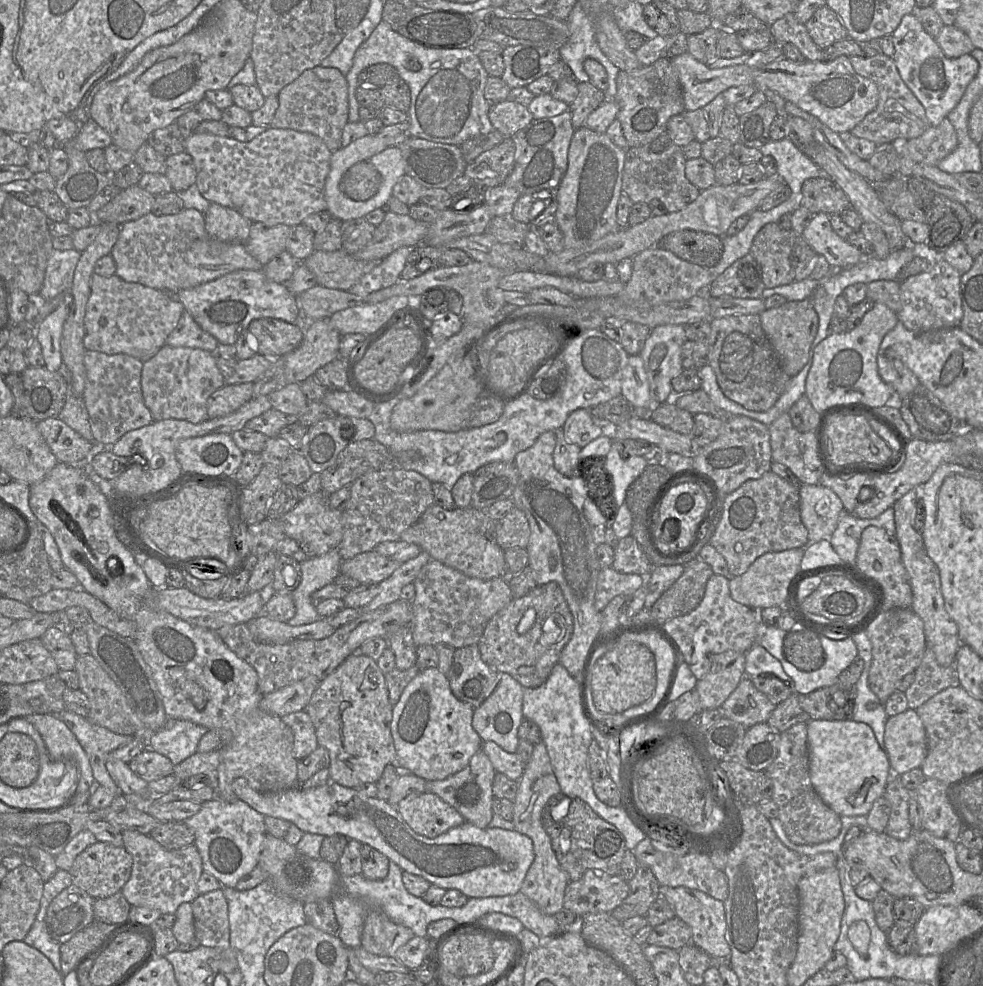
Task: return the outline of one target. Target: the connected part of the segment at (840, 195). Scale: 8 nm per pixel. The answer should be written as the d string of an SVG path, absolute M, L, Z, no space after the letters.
M828 176L806 179L800 192L800 205L813 214L840 215L851 207L845 192Z

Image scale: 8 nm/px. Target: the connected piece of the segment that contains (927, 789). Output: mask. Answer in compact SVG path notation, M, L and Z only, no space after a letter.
M926 778L911 793L918 802L922 828L934 836L948 839L956 844L963 829L946 799L945 788L946 783Z

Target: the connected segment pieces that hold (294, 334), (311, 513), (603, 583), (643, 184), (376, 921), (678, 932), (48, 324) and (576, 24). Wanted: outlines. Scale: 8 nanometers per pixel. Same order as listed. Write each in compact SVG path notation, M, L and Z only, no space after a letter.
M275 318L252 320L247 330L256 339L256 353L271 359L294 351L304 335L296 325Z
M322 491L300 500L280 522L286 537L300 543L301 549L309 558L337 548L343 537L342 511L331 509L328 496Z
M612 566L601 569L598 574L595 608L601 612L616 596L632 597L643 585L643 577L638 574L617 572Z
M671 144L662 152L653 152L649 146L628 147L622 175L622 193L633 203L649 203L658 200L664 204L668 212L682 210L693 202L700 190L685 175L686 157L683 147Z
M369 910L362 929L361 947L378 956L394 957L395 952L414 937L411 929L391 921L381 910Z
M674 918L653 928L647 944L680 950L691 943L691 927L683 920Z
M68 296L65 303L49 314L35 329L35 338L42 347L45 367L51 372L63 372L60 339L63 325L68 317Z
M579 1L570 13L567 23L570 38L559 49L561 59L571 68L573 77L579 83L590 81L584 70L584 62L587 59L598 61L605 68L608 76L608 88L605 92L607 98L615 99L617 93L616 79L620 70L600 49L596 40L594 24Z

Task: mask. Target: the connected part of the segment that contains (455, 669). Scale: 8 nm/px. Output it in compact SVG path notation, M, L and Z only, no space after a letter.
M477 645L455 649L446 676L453 695L473 708L479 707L499 683L499 672L482 660Z

